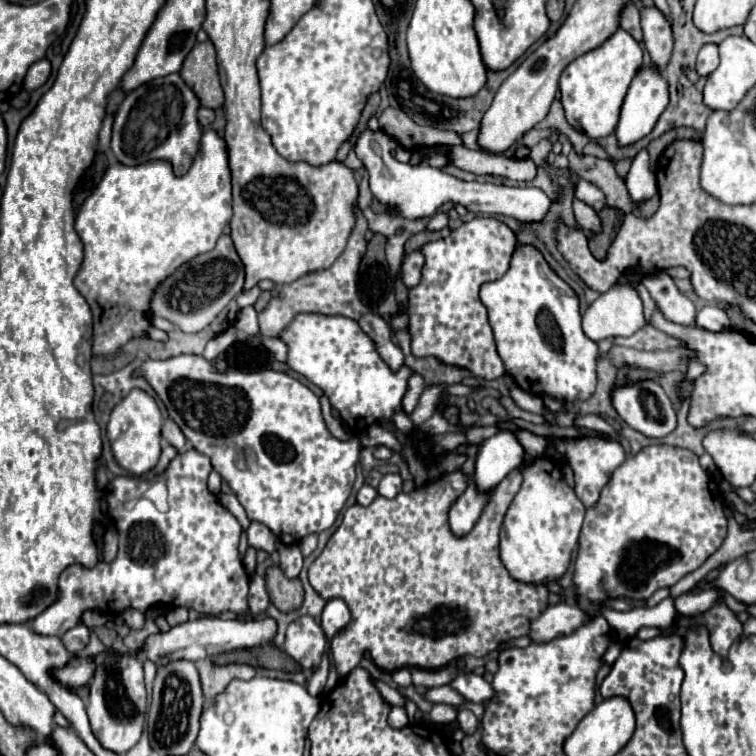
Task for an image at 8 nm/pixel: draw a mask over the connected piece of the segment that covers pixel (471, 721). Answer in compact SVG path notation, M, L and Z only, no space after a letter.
M461 708L461 710L459 710L457 722L459 722L459 728L461 728L465 734L473 734L473 732L477 730L477 726L479 726L475 714L473 714L471 710L467 710L467 708Z

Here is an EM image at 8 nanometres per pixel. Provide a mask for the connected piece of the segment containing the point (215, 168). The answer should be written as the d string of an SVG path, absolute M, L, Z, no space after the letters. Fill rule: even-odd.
M209 130L209 132L203 134L201 148L197 152L195 162L189 168L189 172L185 176L181 176L181 178L177 178L171 172L171 166L167 162L147 162L147 164L139 164L139 166L123 166L123 164L111 166L105 172L103 180L93 190L93 194L81 204L81 208L77 212L77 220L75 220L75 230L81 236L83 246L85 246L85 258L83 258L83 266L81 266L79 274L75 276L75 288L87 300L87 304L91 306L91 312L95 314L95 320L99 322L99 324L93 324L93 356L105 356L105 358L113 360L113 356L117 356L117 352L121 352L121 348L129 340L133 340L133 338L145 338L147 336L147 330L153 326L151 320L149 320L149 314L151 314L149 312L149 300L153 300L153 288L157 288L157 284L161 284L161 280L165 280L167 276L171 276L179 266L183 266L191 258L213 250L217 238L223 234L223 228L229 224L229 220L231 220L231 172L229 172L229 166L227 166L225 142L213 130Z

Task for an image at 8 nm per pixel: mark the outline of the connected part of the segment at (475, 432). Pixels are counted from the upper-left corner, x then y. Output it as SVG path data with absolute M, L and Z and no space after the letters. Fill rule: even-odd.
M477 426L477 428L467 432L467 442L469 444L477 444L481 440L487 440L489 436L495 436L499 430L501 430L499 426Z

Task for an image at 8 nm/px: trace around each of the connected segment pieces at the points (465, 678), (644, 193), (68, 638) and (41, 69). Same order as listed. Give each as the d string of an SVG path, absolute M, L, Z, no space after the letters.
M457 672L457 678L451 682L451 686L469 702L477 702L477 704L487 704L495 692L493 686L477 674L469 674L469 672Z
M641 150L633 158L631 168L625 176L625 184L627 184L627 190L633 198L633 202L637 202L637 204L641 204L657 194L657 178L649 168L649 152L647 150Z
M77 624L61 636L61 642L65 644L69 654L79 654L89 644L89 628L85 624Z
M47 58L37 60L35 64L29 66L29 72L27 72L27 76L25 76L25 88L27 88L27 90L39 88L41 84L45 84L45 80L49 78L49 74L51 74L51 64L49 64L49 60L47 60Z

